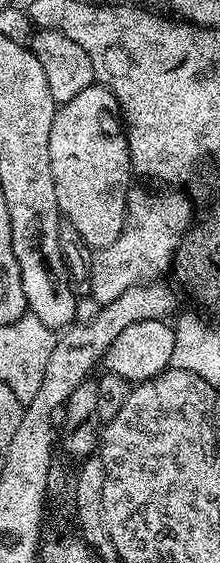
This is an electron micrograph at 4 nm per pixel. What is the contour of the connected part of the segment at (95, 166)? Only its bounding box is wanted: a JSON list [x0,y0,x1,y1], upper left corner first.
[49,85,133,249]

